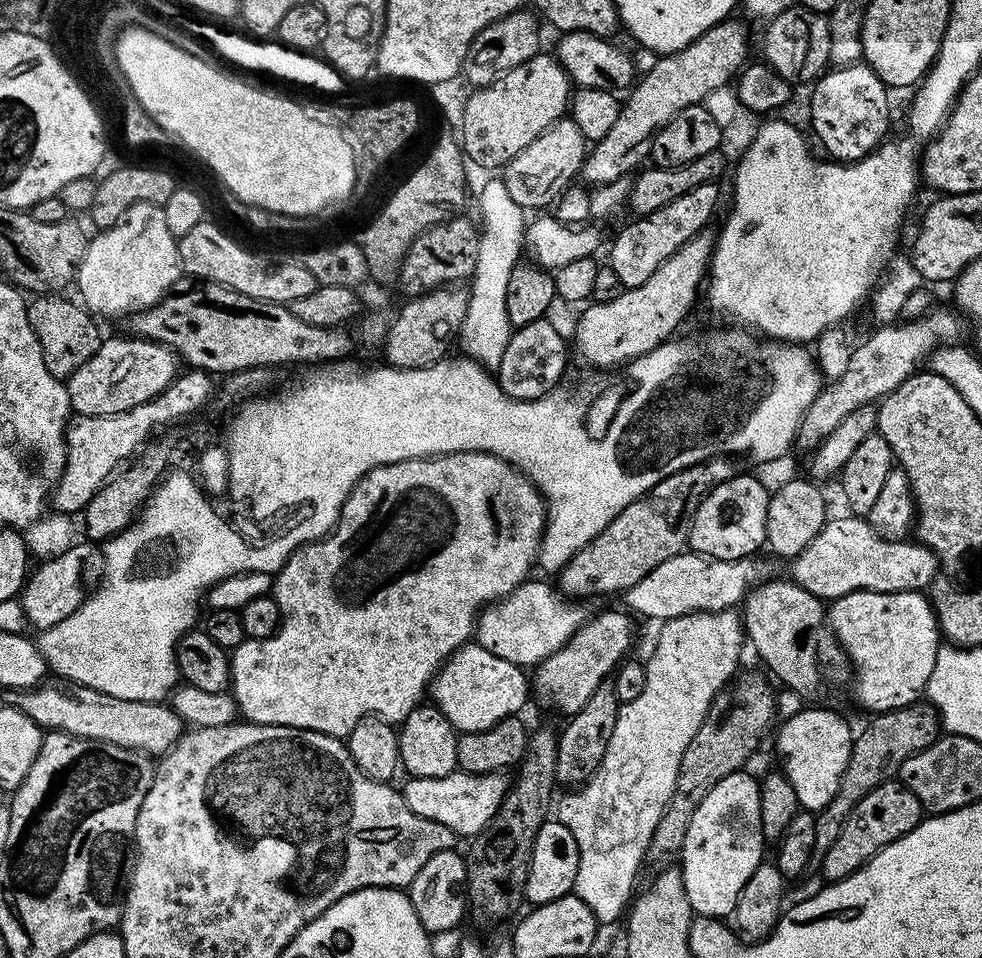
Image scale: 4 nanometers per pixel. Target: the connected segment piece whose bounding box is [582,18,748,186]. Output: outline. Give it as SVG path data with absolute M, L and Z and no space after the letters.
M736 19L721 20L706 30L706 34L694 38L690 46L661 55L657 59L660 61L633 83L623 97L618 119L610 134L595 141L585 155L582 176L589 180L589 185L615 185L627 172L635 173L649 159L654 134L662 130L678 110L704 104L707 96L714 95L728 79L729 83L743 69L748 58L748 32L743 22Z

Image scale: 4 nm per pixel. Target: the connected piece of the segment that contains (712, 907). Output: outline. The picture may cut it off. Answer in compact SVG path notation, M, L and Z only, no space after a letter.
M748 770L722 778L722 782L718 782L718 786L714 786L714 790L710 790L710 794L702 798L698 810L694 810L694 818L690 818L686 842L678 857L678 867L686 882L686 898L690 898L690 906L696 916L731 917L742 894L742 886L746 886L750 874L754 874L756 867L765 859L766 841L759 810L760 783Z

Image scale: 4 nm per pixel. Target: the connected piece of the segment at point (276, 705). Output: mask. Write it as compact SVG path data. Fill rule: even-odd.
M450 452L443 456L429 456L423 460L403 460L402 462L394 462L393 464L380 464L374 470L370 470L361 480L352 488L352 493L346 498L346 502L340 511L340 517L331 532L327 536L323 536L321 540L312 540L309 544L303 544L301 548L296 548L290 554L290 558L280 567L279 572L275 573L272 582L272 591L270 593L273 600L276 601L278 610L280 611L280 626L277 628L273 636L267 636L261 640L253 640L246 638L237 648L231 649L230 659L232 662L232 683L230 685L230 695L236 702L239 715L245 721L254 724L277 724L278 726L290 726L291 728L305 728L306 730L314 730L321 732L327 736L335 736L337 738L346 738L350 734L350 730L354 730L354 726L358 726L358 722L364 716L380 716L383 720L387 720L389 724L396 726L405 720L410 713L421 703L420 700L425 699L426 693L429 691L432 679L436 673L454 653L457 652L463 644L469 643L473 639L476 622L481 612L490 604L495 604L497 600L502 600L509 596L519 584L523 584L529 579L528 572L538 560L540 551L540 538L544 534L544 525L546 523L546 505L544 497L540 495L535 484L528 479L527 476L521 474L513 465L506 460L501 460L499 456L494 456L490 452ZM505 488L508 491L508 500L512 503L512 525L509 526L508 532L500 532L496 536L496 520L492 517L492 499Z

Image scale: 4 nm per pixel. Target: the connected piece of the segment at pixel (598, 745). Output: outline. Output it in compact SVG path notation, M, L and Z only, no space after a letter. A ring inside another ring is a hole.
M605 682L597 686L590 694L589 700L577 713L569 715L564 729L559 729L556 745L558 746L558 758L556 759L556 782L557 785L574 784L570 786L581 786L595 774L599 764L602 762L606 746L614 731L618 719L619 698L616 689L611 683Z

